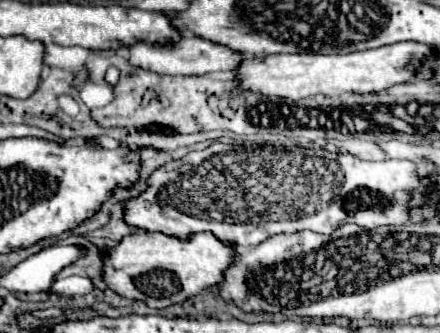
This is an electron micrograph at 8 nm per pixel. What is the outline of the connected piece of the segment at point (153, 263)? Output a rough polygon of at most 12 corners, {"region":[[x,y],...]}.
{"region":[[125,236],[105,282],[167,308],[221,284],[235,244]]}

